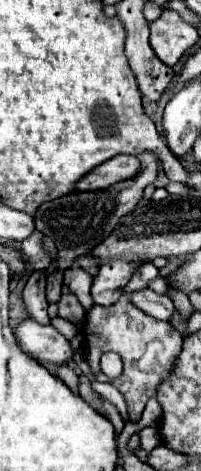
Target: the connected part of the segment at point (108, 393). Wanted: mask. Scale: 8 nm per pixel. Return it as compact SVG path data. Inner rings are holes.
M93 381L91 383L93 385L93 389L103 397L103 399L107 399L107 401L111 401L117 409L119 409L119 413L121 413L121 417L125 419L125 421L129 421L129 417L127 417L127 405L125 405L125 399L123 399L123 395L113 387L113 385L109 385L109 383L99 383L99 381Z

